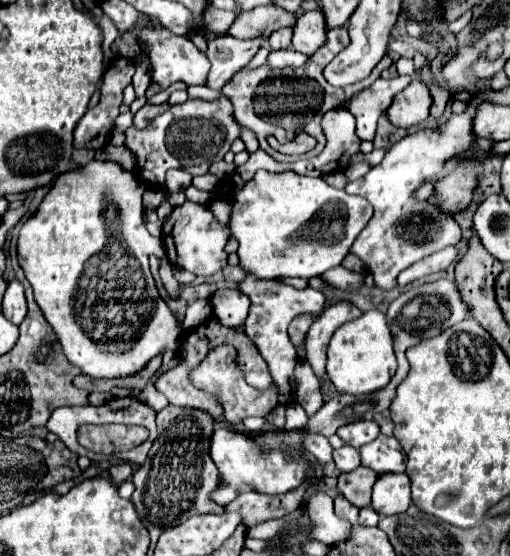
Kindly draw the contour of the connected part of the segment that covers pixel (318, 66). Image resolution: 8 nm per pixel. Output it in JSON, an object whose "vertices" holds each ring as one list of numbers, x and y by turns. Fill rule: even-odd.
{"vertices":[[336,27,332,31,328,31,328,43,308,59,308,63,300,69,280,69,274,71,268,65,256,67,256,69,240,69,222,89,222,93,232,101,234,105,234,117,238,119,238,123,242,123,244,127,252,129,260,141,260,149,270,149,268,145,268,123,276,123,280,125,282,115,324,115,330,109,336,109,344,99,350,99,352,95,356,95,358,91,362,91,364,87,368,87,374,79,379,79,381,73,388,69,394,61,389,57,383,57,382,60,374,68,374,73,356,83,356,85,348,85,342,89,336,89,332,85,326,83,326,79,322,77,322,69,334,59,334,55,338,55,344,47,348,47,350,37,348,37,348,27],[274,105,280,105,278,111]]}

